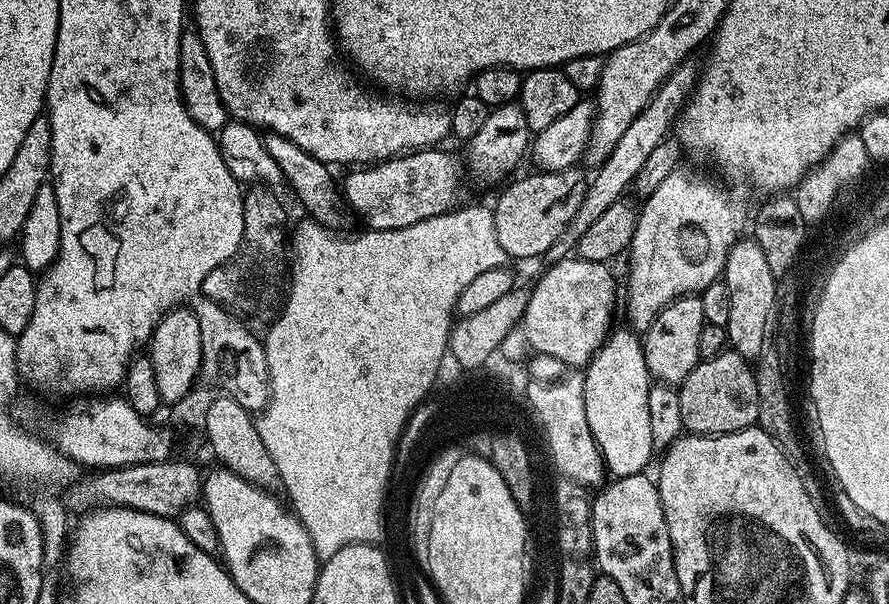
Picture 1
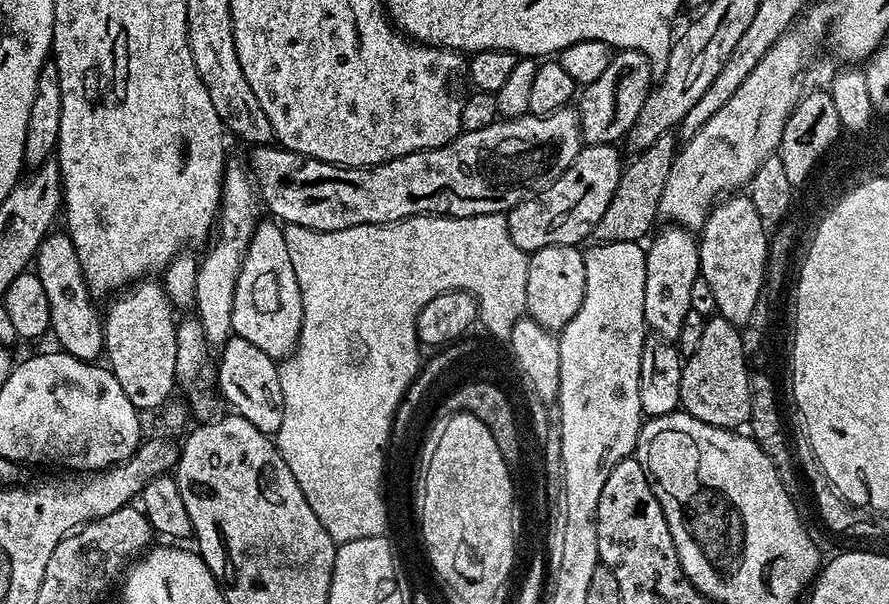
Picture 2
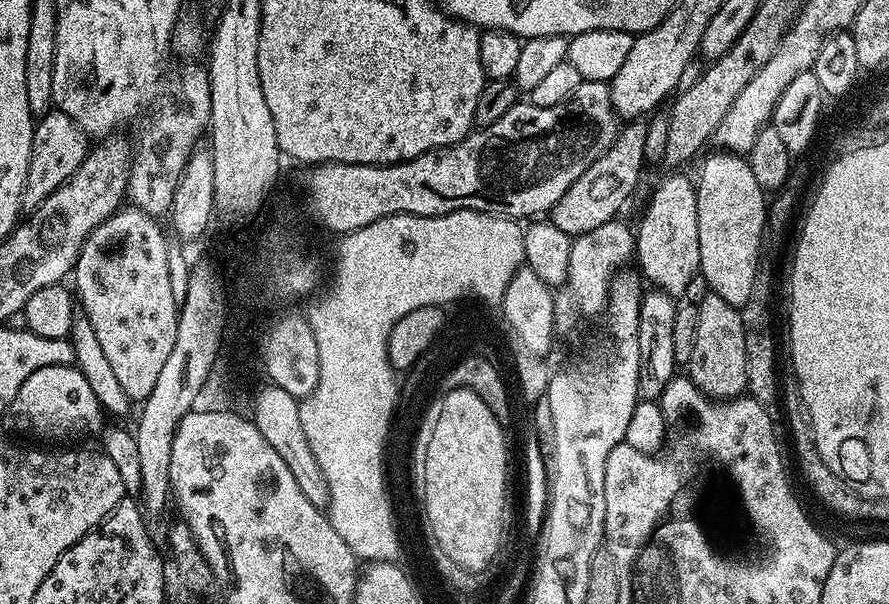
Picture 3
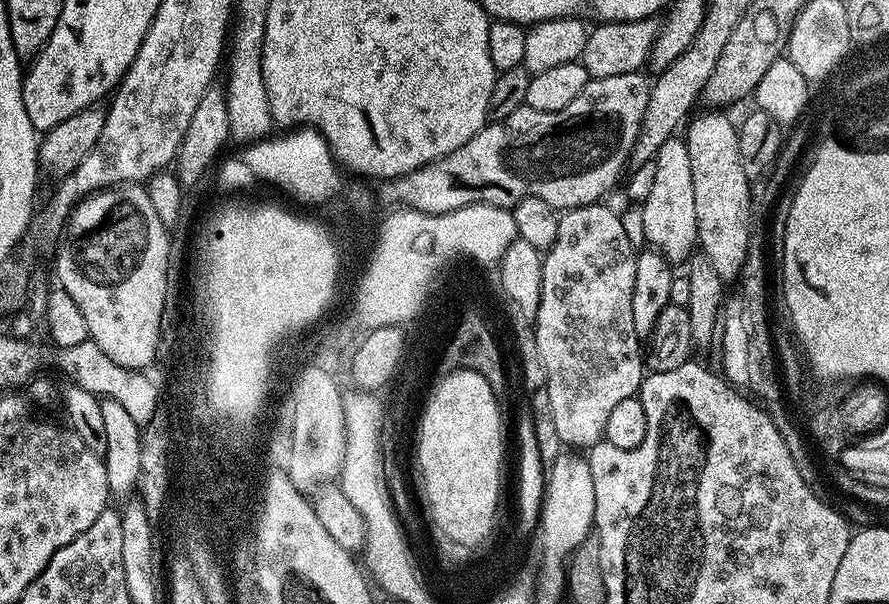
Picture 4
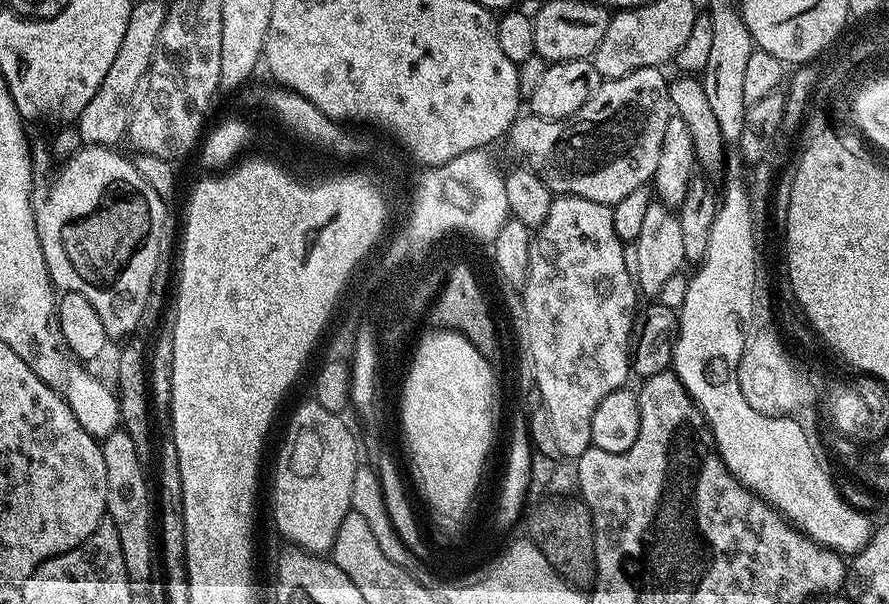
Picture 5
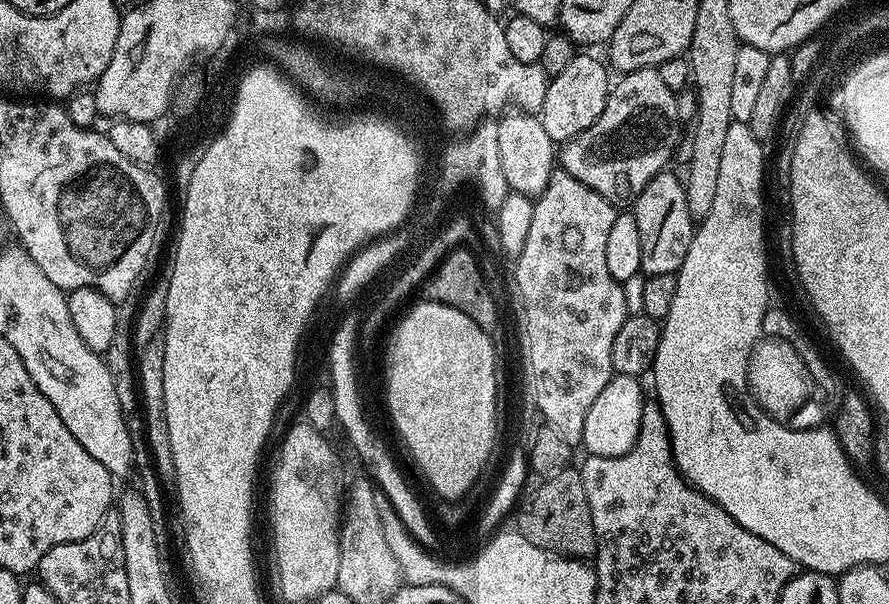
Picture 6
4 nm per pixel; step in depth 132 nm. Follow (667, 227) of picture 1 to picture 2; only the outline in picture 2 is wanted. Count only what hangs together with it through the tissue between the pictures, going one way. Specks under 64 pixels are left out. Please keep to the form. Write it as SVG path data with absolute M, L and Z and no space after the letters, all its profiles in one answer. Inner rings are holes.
M803 22L783 32L778 42L766 50L762 62L754 66L746 82L734 90L734 98L730 98L730 102L726 102L726 106L722 106L722 110L718 110L718 114L694 134L694 138L683 141L662 189L661 221L689 230L703 228L706 218L725 193L743 189L754 178L758 166L762 166L766 158L777 155L782 130L800 102L800 75L811 62L812 51L825 32L823 23Z

